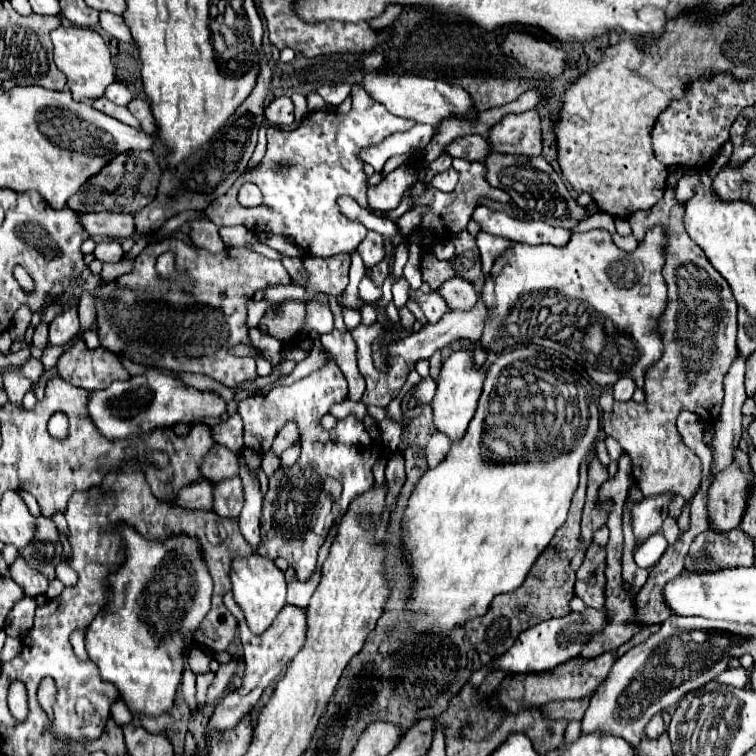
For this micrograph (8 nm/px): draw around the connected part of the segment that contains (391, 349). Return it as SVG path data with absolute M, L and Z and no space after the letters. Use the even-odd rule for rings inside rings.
M478 301L476 307L472 311L454 311L454 313L446 313L438 323L434 325L426 325L424 329L420 329L418 333L410 333L408 337L404 339L394 339L394 341L388 341L386 343L386 337L382 335L380 331L380 323L372 323L372 325L364 325L360 323L356 329L352 329L352 337L358 345L358 369L362 373L362 377L366 379L366 391L362 395L362 403L366 405L376 405L376 407L386 407L394 397L398 397L402 385L406 383L406 377L410 373L410 369L414 367L414 363L418 359L428 359L434 351L458 341L460 337L468 337L472 341L478 341L478 337L482 335L482 327L484 327L484 319L486 319L486 309L484 305ZM382 339L384 341L384 347L388 349L388 357L386 357L386 367L384 369L378 369L376 363L374 363L374 357L372 357L372 345L374 341Z

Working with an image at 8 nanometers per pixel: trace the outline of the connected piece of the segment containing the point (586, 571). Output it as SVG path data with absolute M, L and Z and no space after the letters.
M592 543L588 547L588 559L576 571L576 595L594 609L604 607L604 569L606 569L606 549Z

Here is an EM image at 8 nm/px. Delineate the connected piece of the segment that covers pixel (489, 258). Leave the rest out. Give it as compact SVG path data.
M480 231L480 233L476 235L476 245L478 245L478 249L480 249L480 257L482 257L482 271L488 275L490 269L492 269L494 259L498 259L498 257L508 249L510 241Z

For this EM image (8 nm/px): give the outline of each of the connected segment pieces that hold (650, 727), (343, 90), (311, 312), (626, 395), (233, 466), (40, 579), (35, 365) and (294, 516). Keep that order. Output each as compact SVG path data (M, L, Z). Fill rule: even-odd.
M662 713L654 715L654 719L650 719L650 723L646 725L646 735L648 737L658 737L664 731L664 721L662 721Z
M326 83L318 87L318 95L328 103L328 105L340 105L348 95L350 95L350 85L348 83Z
M324 301L306 303L306 327L302 327L300 337L306 337L316 329L321 335L334 329L334 317L330 305Z
M622 377L622 379L618 379L618 383L614 385L614 397L616 397L618 401L630 401L634 389L636 389L634 379Z
M218 445L214 451L210 451L210 455L206 455L204 463L200 465L200 471L206 479L210 479L214 483L236 477L240 473L238 453L230 451L228 447Z
M16 555L16 561L10 567L10 575L24 589L24 593L28 597L38 597L38 595L46 593L48 579L40 571L34 571L26 563L26 559L22 559L22 555Z
M30 357L24 365L20 365L20 373L24 373L30 381L36 381L42 375L42 363L36 361L34 357Z
M328 359L320 371L314 371L288 387L278 385L262 397L246 397L238 403L238 413L244 421L244 445L252 447L254 451L268 451L274 435L288 421L294 421L300 429L302 455L290 469L290 477L298 479L290 479L294 487L286 483L282 487L268 487L262 509L262 543L258 547L258 553L268 559L284 557L296 569L296 579L300 581L310 579L314 573L318 551L324 545L332 523L346 513L346 507L356 495L368 491L375 483L372 469L381 456L382 439L380 443L374 443L364 423L354 417L342 419L332 431L326 431L320 425L320 419L330 413L330 407L342 403L344 399L348 399L346 377L336 367L336 363ZM338 443L352 447L342 449ZM326 475L336 477L344 485L342 497L338 501L334 501L322 489Z

